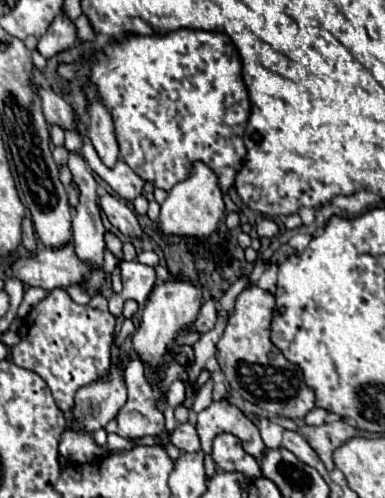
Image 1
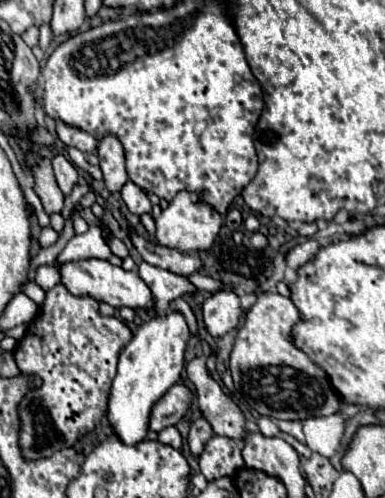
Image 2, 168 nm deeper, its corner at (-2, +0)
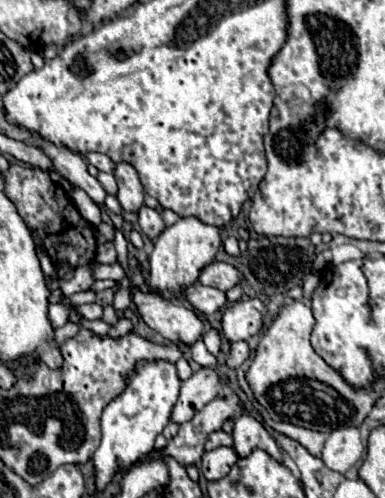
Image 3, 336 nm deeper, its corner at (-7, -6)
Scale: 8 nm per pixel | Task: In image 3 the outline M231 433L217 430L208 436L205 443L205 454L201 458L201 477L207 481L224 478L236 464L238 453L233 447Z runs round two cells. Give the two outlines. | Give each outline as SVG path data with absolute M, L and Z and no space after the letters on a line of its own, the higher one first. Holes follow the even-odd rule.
M217 430L217 432L212 432L208 436L208 440L205 443L205 451L212 451L220 447L233 447L233 442L234 439L231 433Z
M220 447L212 451L205 451L201 458L201 477L207 481L224 478L236 464L238 457L234 447Z

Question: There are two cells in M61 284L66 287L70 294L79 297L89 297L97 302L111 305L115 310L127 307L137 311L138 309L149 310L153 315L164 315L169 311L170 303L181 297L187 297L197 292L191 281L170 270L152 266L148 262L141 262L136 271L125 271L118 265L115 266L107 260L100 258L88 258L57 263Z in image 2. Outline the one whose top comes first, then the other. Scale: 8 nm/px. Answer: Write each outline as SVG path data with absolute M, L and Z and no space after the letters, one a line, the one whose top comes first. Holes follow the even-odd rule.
M88 258L81 260L72 260L69 262L57 263L61 284L66 287L70 294L79 297L89 297L97 302L103 302L111 305L115 310L127 307L137 311L151 310L153 298L151 289L143 282L138 272L125 271L118 265L115 266L107 260L100 258Z
M145 261L139 264L136 272L147 284L147 287L151 289L153 305L150 312L153 315L164 315L169 311L170 303L173 300L187 297L199 290L185 278L186 276L158 268L158 266L152 266Z

